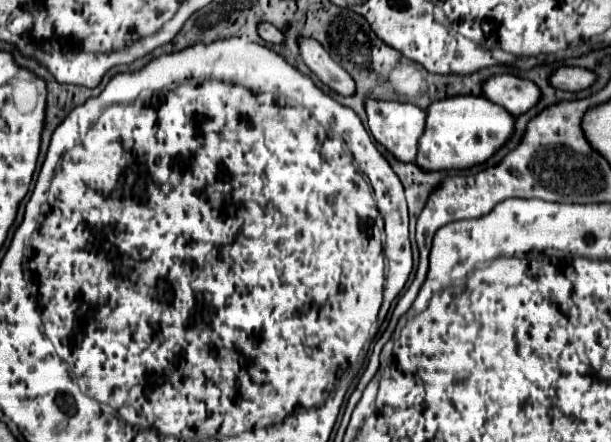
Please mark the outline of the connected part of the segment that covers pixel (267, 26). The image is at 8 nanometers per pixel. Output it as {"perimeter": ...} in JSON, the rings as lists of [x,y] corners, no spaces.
{"perimeter":[[[260,21],[258,23],[258,35],[264,39],[264,41],[268,41],[268,43],[282,43],[282,33],[272,25],[272,23],[268,23],[268,21]]]}

